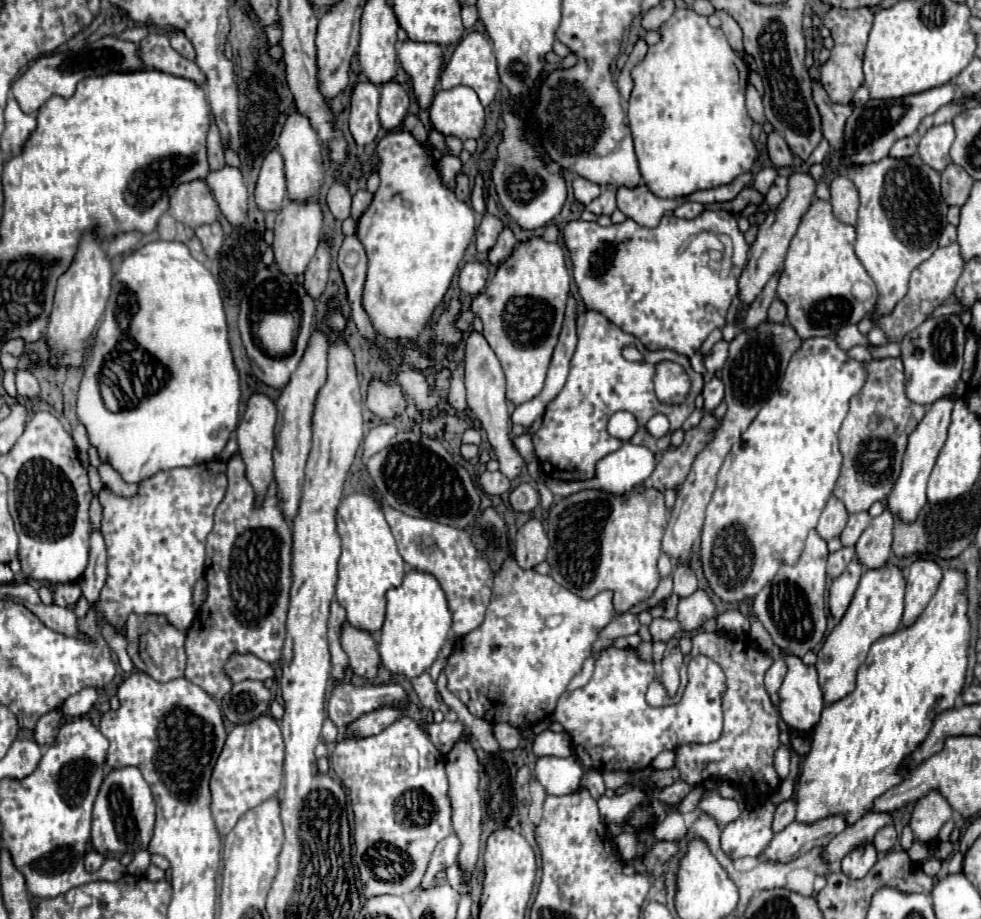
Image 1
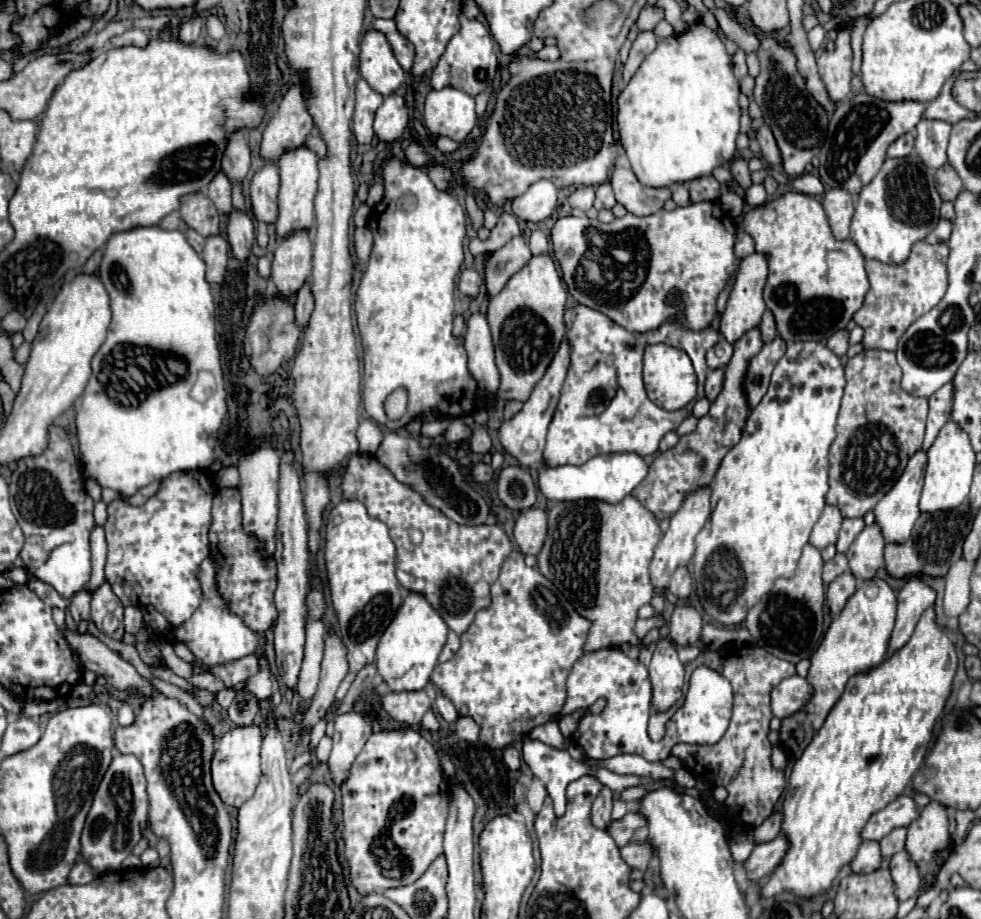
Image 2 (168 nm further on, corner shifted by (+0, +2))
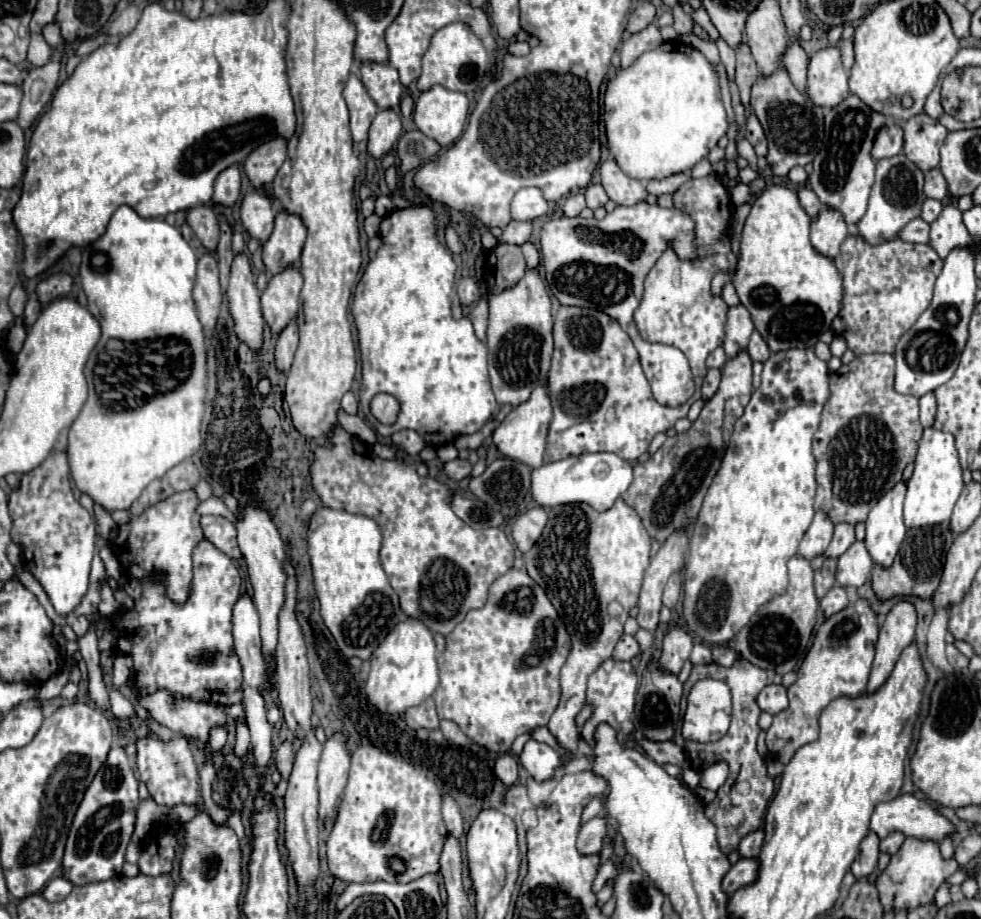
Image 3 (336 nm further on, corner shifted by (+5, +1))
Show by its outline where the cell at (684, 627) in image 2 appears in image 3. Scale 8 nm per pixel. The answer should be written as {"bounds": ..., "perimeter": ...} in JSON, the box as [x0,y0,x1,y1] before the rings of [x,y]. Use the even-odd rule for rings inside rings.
{"bounds":[659,628,693,674],"perimeter":[[[671,628],[669,634],[663,640],[663,648],[661,648],[661,658],[659,658],[659,668],[663,672],[671,672],[671,674],[679,674],[683,664],[689,660],[693,648],[693,638],[681,630],[681,628]]]}

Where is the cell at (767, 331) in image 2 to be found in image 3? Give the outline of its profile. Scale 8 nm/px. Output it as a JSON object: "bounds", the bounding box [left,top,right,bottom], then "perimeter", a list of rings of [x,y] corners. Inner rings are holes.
{"bounds":[747,332,771,362],"perimeter":[[[753,332],[747,352],[749,352],[749,358],[751,358],[753,362],[765,362],[765,360],[771,356],[769,346],[763,342],[763,338],[759,338],[759,332]]]}

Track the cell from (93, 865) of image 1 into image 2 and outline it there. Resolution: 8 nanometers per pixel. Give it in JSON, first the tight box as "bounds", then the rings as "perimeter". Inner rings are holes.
{"bounds":[68,861,98,885],"perimeter":[[[78,861],[78,863],[74,865],[70,877],[68,877],[68,883],[72,883],[72,885],[84,885],[84,883],[96,879],[96,877],[98,877],[96,871],[94,871],[86,861]]]}

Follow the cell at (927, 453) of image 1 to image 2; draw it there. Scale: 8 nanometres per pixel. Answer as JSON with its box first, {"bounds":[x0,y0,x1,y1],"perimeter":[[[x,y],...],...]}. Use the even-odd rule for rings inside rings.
{"bounds":[874,449,928,543],"perimeter":[[[918,449],[902,477],[896,481],[896,485],[880,499],[880,503],[874,507],[874,515],[876,515],[876,523],[882,527],[882,533],[884,533],[884,539],[886,541],[894,541],[894,543],[904,543],[908,537],[910,537],[910,531],[916,523],[916,519],[920,517],[920,507],[918,507],[918,501],[920,501],[920,493],[922,493],[922,485],[924,485],[924,473],[926,473],[926,465],[928,465],[928,453],[924,449]]]}

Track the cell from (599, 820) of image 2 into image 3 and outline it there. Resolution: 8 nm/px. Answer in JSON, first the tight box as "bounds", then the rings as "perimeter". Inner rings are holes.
{"bounds":[577,816,605,856],"perimeter":[[[597,816],[581,826],[579,838],[577,838],[577,850],[583,856],[589,854],[601,854],[603,848],[603,838],[605,838],[605,816]]]}

